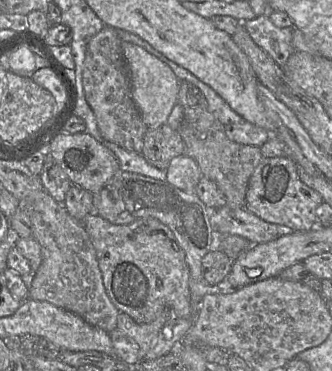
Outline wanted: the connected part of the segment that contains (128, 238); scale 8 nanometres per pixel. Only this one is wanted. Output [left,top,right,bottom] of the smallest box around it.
[82,212,192,323]

